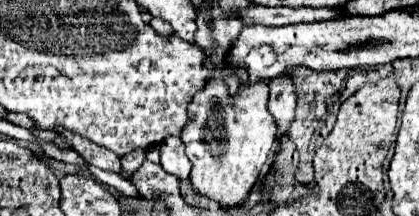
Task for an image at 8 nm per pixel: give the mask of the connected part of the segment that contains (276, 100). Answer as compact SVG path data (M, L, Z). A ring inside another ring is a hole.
M279 76L269 80L269 104L267 110L271 112L277 124L277 138L283 138L295 118L295 84L289 76Z

